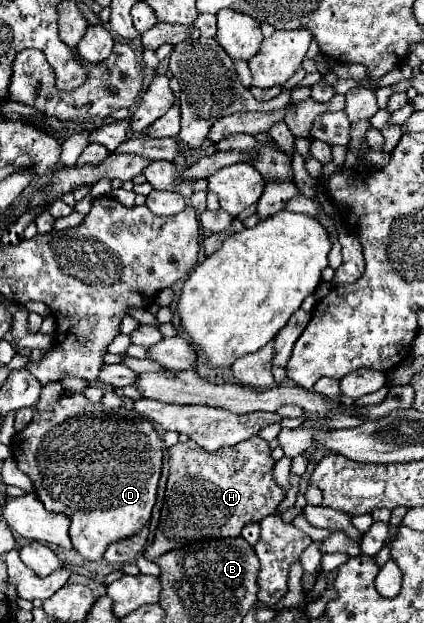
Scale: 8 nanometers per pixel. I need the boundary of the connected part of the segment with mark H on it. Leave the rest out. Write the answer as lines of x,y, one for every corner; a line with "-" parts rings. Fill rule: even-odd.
251,436
249,440
243,440
235,446
219,448
217,452
205,452
193,440
187,440
185,444
179,442
177,446
169,448
169,480
167,480
167,490
165,490
165,504
161,508
155,540
143,552
143,556
149,560
155,560
163,552
181,548
189,542
199,542
199,540
209,540
209,538
235,538
241,534
245,524
261,522
269,514
279,514
285,522
293,522
293,518
297,514
303,514
303,510
295,506
287,510
279,510
279,504
285,498
285,490
275,482
273,466
275,466
275,460
271,458
271,448
259,436

